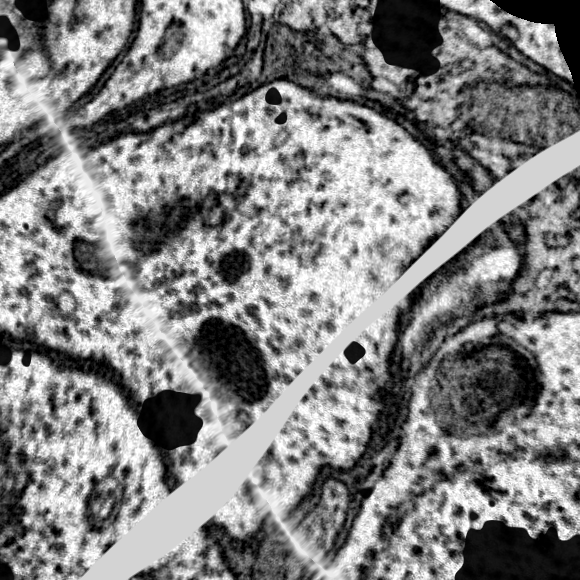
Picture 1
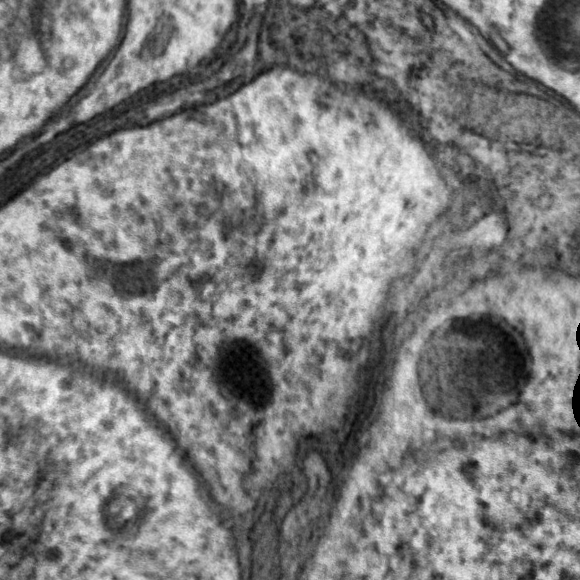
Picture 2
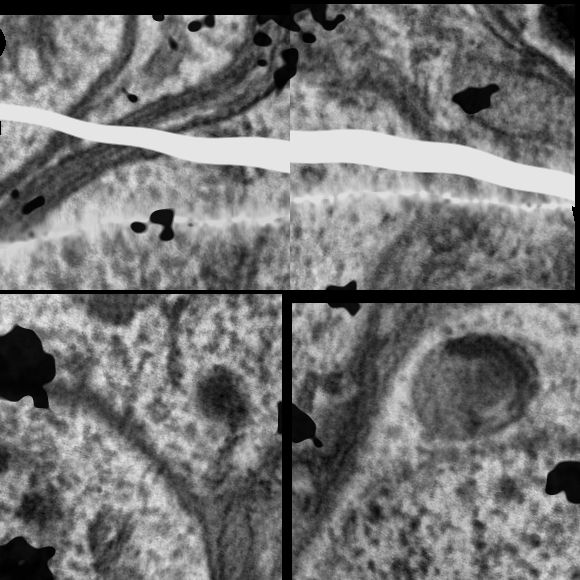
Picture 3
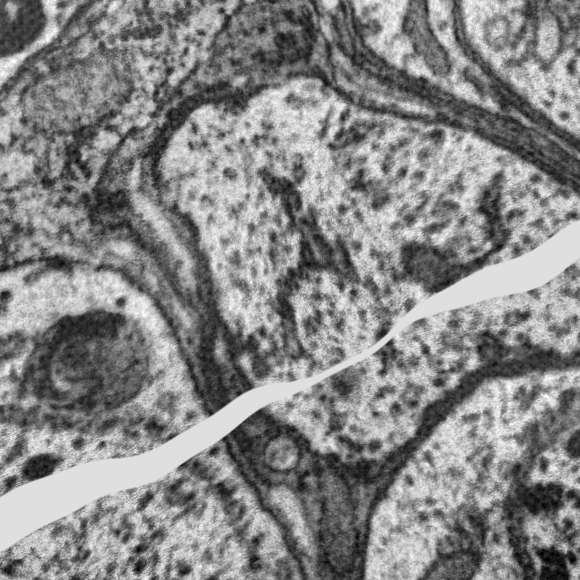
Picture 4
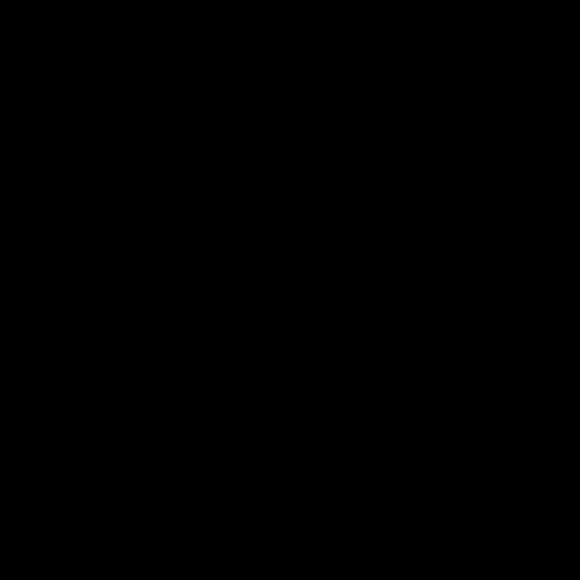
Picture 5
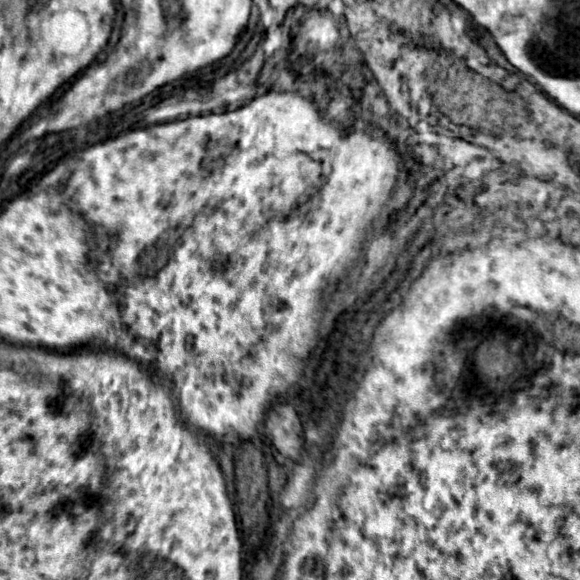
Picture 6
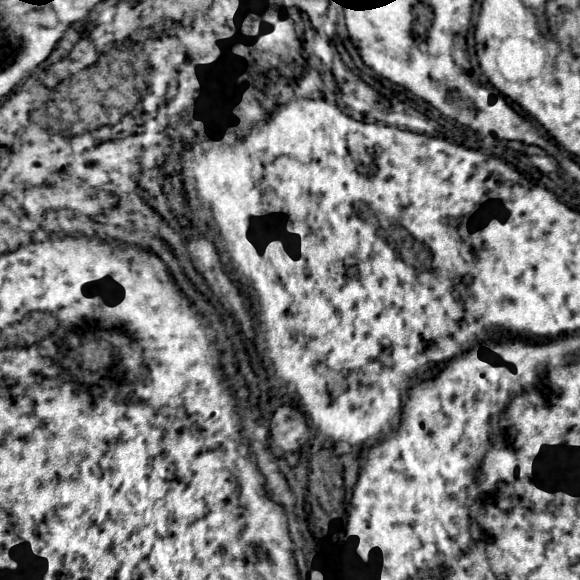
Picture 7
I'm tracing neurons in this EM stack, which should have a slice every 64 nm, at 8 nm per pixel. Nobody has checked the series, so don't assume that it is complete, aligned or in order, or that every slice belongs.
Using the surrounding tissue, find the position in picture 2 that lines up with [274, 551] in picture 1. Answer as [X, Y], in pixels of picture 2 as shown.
[270, 548]

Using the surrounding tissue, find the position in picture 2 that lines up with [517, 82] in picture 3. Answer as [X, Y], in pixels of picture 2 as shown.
[507, 98]

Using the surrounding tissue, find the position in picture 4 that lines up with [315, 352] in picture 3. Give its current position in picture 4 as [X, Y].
[249, 313]

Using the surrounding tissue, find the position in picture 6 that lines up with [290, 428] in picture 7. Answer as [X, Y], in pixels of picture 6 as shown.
[280, 425]

